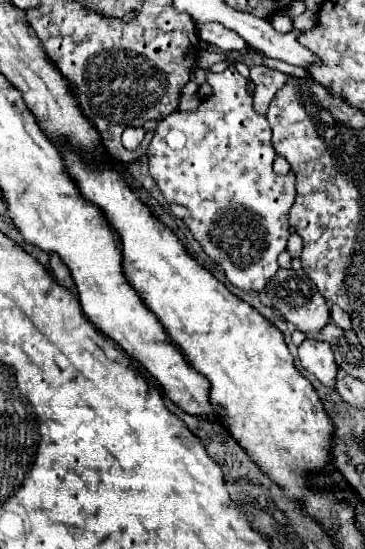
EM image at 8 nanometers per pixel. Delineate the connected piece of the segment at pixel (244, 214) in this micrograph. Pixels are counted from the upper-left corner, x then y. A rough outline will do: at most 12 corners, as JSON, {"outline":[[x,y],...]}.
{"outline":[[234,64],[154,124],[148,170],[230,284],[262,292],[294,174]]}

